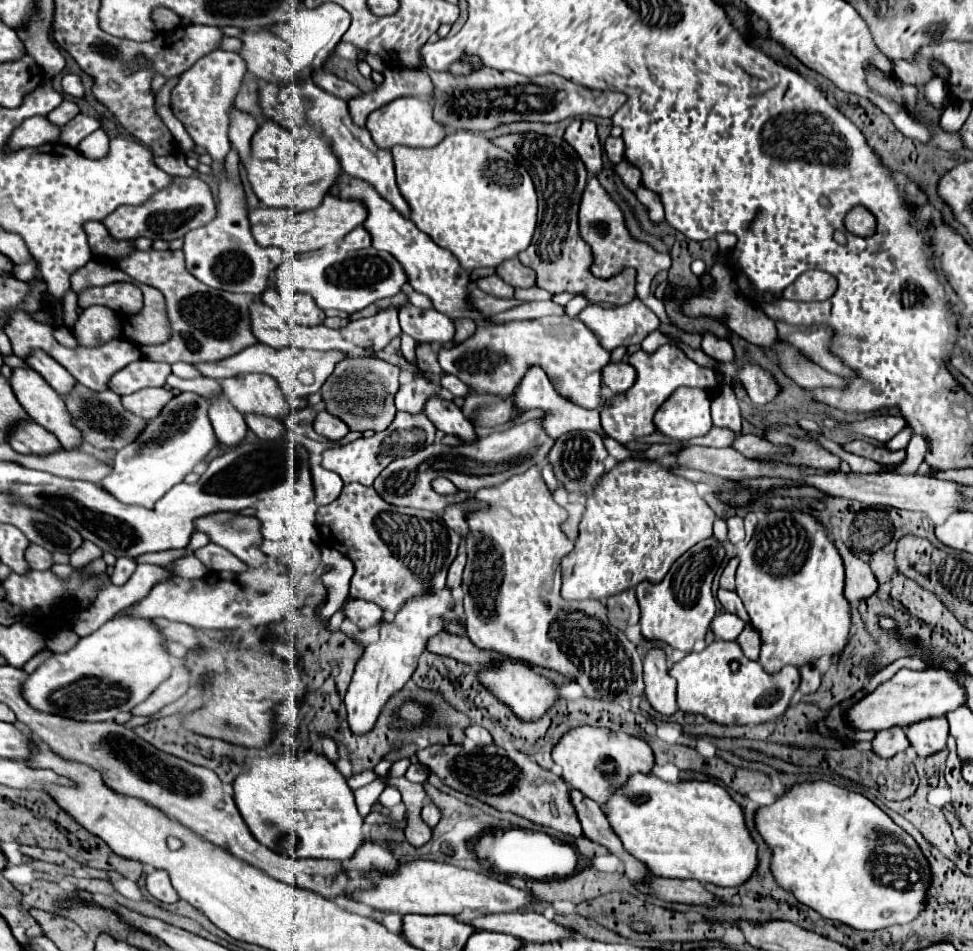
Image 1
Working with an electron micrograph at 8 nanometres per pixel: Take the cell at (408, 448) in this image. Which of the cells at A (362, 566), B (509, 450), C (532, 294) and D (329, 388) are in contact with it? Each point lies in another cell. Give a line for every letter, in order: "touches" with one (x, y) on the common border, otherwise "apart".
A: touches (359, 483)
B: touches (397, 458)
C: apart
D: touches (388, 425)

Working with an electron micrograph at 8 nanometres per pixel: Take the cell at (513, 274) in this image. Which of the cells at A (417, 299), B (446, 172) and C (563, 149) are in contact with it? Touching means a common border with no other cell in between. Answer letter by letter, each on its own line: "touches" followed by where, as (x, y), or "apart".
A: apart
B: touches (505, 260)
C: touches (530, 268)

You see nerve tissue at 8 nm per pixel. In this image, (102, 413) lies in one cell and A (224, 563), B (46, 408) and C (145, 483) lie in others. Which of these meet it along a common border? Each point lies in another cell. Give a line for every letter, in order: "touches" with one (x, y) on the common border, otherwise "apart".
A: apart
B: touches (72, 421)
C: touches (134, 439)

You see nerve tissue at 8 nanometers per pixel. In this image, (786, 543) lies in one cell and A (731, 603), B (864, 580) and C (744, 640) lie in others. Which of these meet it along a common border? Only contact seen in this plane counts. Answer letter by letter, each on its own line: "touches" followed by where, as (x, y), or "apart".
A: touches (743, 605)
B: touches (844, 571)
C: touches (759, 638)

